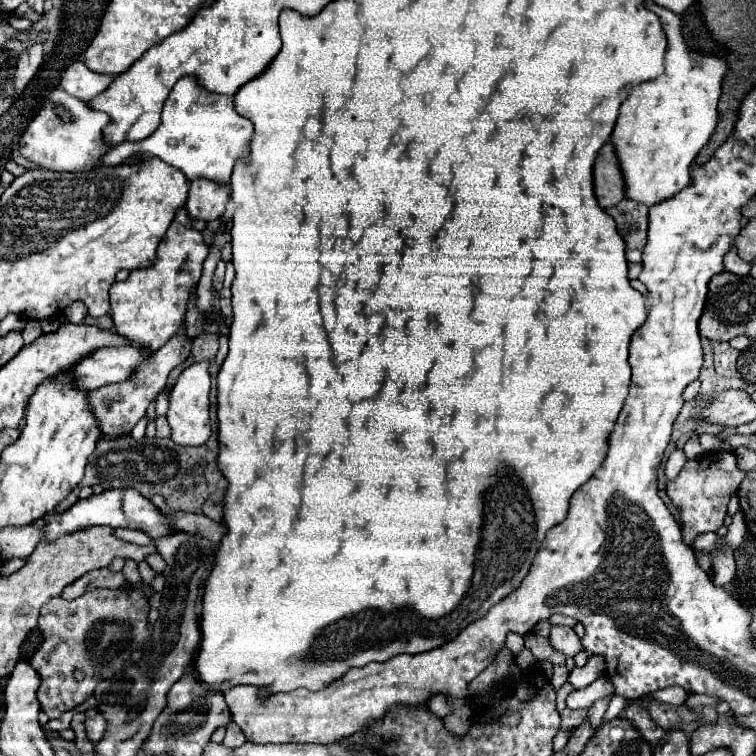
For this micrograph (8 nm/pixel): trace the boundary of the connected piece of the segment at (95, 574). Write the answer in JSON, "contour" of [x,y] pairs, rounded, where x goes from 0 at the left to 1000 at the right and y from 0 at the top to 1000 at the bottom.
{"contour":[[[146,751],[122,754],[108,765],[103,765],[101,770],[95,770],[93,775],[87,775],[82,783],[82,791],[98,794],[122,778],[164,778],[164,775],[169,775],[169,767],[164,765],[161,757],[151,757]]]}

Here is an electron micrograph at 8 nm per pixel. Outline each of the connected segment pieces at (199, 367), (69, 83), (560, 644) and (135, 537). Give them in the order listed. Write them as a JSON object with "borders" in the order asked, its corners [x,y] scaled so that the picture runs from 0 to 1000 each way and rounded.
{"borders":[[[[275,479],[249,484],[233,503],[225,521],[222,561],[228,566],[228,585],[238,590],[267,590],[278,579],[278,492]]],[[[98,82],[87,90],[87,95],[79,106],[79,114],[93,127],[119,135],[122,130],[135,124],[146,114],[148,106],[151,106],[151,101],[146,101],[146,98],[127,98],[124,93],[116,93],[116,87],[111,87],[111,82]]],[[[730,828],[730,841],[733,841],[733,857],[746,862],[749,868],[759,868],[762,862],[770,860],[767,844],[754,828]]],[[[156,698],[153,701],[153,709],[167,714],[167,717],[175,717],[175,720],[185,720],[185,722],[193,722],[193,720],[204,720],[204,714],[198,709],[193,709],[190,704],[180,704],[180,701],[167,701],[167,698]]]]}

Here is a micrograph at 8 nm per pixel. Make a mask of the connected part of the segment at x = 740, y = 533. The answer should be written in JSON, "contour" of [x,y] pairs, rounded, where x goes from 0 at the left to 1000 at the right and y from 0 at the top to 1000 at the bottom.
{"contour":[[[976,675],[974,680],[971,680],[971,693],[963,698],[963,706],[960,706],[960,717],[963,717],[963,722],[968,722],[971,728],[979,722],[979,717],[981,717],[981,712],[984,712],[984,706],[987,706],[987,688],[984,688],[984,680]]]}

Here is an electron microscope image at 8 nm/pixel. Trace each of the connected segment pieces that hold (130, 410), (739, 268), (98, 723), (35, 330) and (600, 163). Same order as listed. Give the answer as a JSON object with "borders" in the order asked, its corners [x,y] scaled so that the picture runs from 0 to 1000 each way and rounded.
{"borders":[[[[238,434],[238,439],[230,442],[209,466],[204,466],[204,471],[196,479],[190,479],[172,503],[156,505],[156,508],[143,508],[130,516],[122,516],[116,529],[119,529],[119,537],[130,553],[138,574],[140,577],[172,574],[175,566],[180,563],[180,558],[193,548],[193,540],[198,537],[204,524],[220,511],[222,495],[233,484],[238,484],[249,474],[249,468],[251,468],[251,447],[246,444],[243,434]]],[[[966,331],[966,333],[958,339],[958,357],[981,365],[981,362],[989,362],[989,360],[992,360],[992,349],[984,347],[984,344],[974,336],[974,331]]],[[[127,944],[124,950],[114,952],[114,974],[122,981],[122,987],[127,987],[132,981],[138,966],[140,966],[140,955],[138,955],[135,944]]],[[[37,423],[34,434],[29,439],[32,458],[44,452],[56,440],[54,431],[49,423]]],[[[804,188],[794,196],[786,217],[786,251],[796,275],[810,275],[828,262],[828,241],[812,193]]]]}

